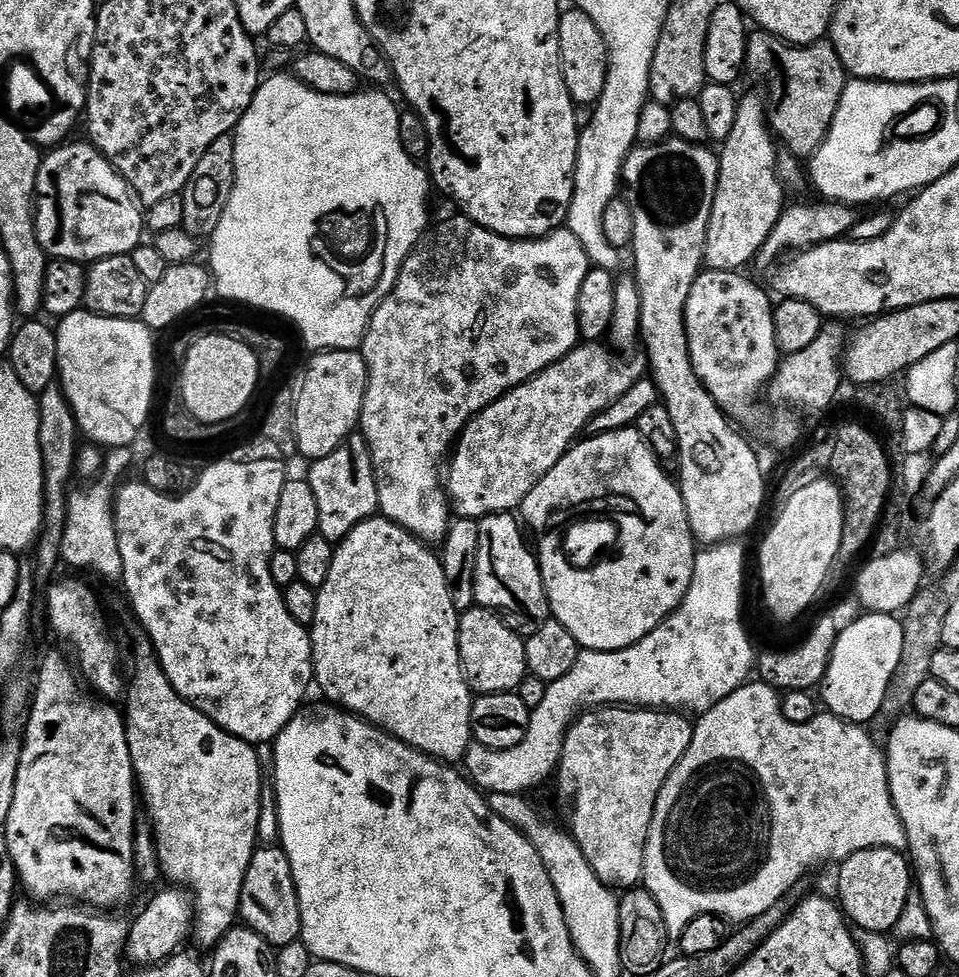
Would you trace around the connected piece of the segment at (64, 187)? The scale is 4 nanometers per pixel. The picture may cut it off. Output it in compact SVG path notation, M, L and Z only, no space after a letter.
M83 143L64 144L41 159L34 215L38 242L47 256L52 260L72 260L74 263L88 266L102 258L135 253L135 248L144 236L144 216L140 213L142 208L137 197L115 166L98 151L95 144Z

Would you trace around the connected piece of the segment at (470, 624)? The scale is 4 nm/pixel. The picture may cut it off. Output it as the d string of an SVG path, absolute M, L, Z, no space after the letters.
M473 606L461 615L458 646L460 664L469 688L476 694L516 692L524 676L529 675L524 646L525 637L515 627L503 624L501 617L490 608Z

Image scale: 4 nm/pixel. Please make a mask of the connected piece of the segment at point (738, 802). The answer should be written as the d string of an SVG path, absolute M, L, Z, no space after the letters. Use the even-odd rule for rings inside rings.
M752 680L747 684L744 684L738 690L734 692L734 694L728 695L726 698L722 700L720 703L716 703L710 710L701 713L697 717L697 721L693 723L693 730L691 736L690 746L686 748L685 754L683 754L682 758L679 759L678 765L667 775L666 782L662 784L661 790L658 792L658 799L655 802L654 808L654 816L651 819L650 824L650 833L647 835L646 842L646 854L644 855L644 878L642 881L643 887L647 888L650 895L656 899L658 902L658 906L662 910L662 914L664 915L664 921L666 922L666 926L668 927L669 933L672 934L680 934L683 933L684 929L687 928L688 923L691 920L697 920L700 916L715 916L717 918L723 918L725 916L728 920L744 920L740 922L751 922L754 917L758 915L758 910L756 908L762 908L760 904L760 894L752 894L752 890L746 886L744 890L740 890L744 884L748 884L748 880L752 880L752 878L758 878L758 874L762 874L764 872L764 868L766 868L766 864L770 862L770 833L776 829L776 848L778 848L778 844L805 844L806 848L806 856L809 861L817 860L818 863L824 864L828 859L833 856L836 859L836 862L843 862L848 859L849 856L855 854L855 852L861 852L862 850L866 850L867 848L895 848L897 850L904 850L908 847L908 839L906 838L906 830L902 826L902 822L900 821L900 815L898 814L898 810L894 806L894 802L892 801L892 795L890 794L890 786L888 785L888 761L886 759L885 753L882 751L881 745L880 748L875 744L874 741L871 740L870 737L864 733L865 729L861 727L859 724L851 723L847 720L840 720L837 716L833 716L831 714L817 714L811 722L808 724L797 724L795 727L786 722L785 716L782 714L781 710L781 702L783 697L779 692L779 689L771 687L767 683L761 680ZM812 768L816 768L816 777L813 778L811 776Z

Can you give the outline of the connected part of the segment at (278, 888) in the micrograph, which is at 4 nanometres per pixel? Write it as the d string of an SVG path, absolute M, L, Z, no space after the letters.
M257 847L240 895L239 919L252 928L262 939L279 949L300 938L300 907L288 856L283 847Z

